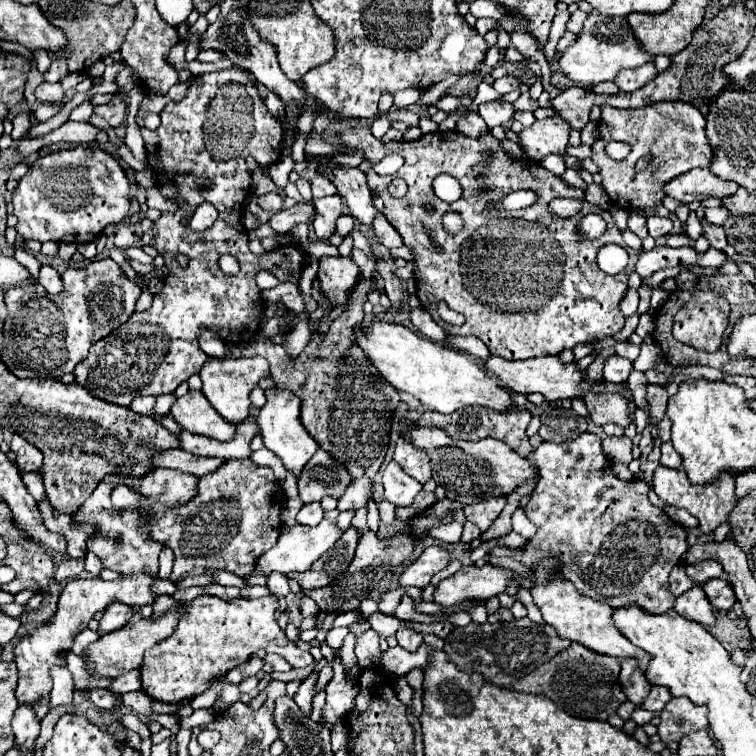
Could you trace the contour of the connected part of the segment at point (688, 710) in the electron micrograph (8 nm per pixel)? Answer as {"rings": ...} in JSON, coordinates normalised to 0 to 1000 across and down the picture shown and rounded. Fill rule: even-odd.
{"rings":[[[889,923],[878,939],[873,942],[873,958],[870,958],[870,974],[878,984],[899,981],[899,976],[915,966],[939,963],[937,955],[937,937],[921,934],[910,923]]]}

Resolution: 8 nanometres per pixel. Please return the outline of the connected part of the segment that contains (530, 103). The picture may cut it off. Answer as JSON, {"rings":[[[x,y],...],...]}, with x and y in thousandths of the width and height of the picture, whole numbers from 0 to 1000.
{"rings":[[[694,122],[689,124],[688,130],[677,140],[680,140],[681,146],[701,146],[701,148],[706,148],[712,143],[712,135],[704,132],[701,124]]]}

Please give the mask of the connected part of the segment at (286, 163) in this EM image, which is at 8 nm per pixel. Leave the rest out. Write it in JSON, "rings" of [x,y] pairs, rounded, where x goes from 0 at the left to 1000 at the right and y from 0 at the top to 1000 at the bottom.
{"rings":[[[373,206],[369,213],[362,216],[356,222],[356,233],[358,234],[362,243],[368,247],[369,253],[366,254],[378,262],[377,246],[382,241],[382,231],[389,224],[389,214],[381,206]]]}

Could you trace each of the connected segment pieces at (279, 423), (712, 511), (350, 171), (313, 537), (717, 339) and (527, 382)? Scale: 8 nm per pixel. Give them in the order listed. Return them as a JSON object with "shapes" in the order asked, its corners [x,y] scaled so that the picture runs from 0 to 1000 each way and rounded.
{"shapes":[[[[354,513],[354,516],[349,516],[349,521],[352,521],[352,534],[347,537],[344,550],[339,556],[347,569],[349,590],[354,595],[360,595],[376,611],[376,616],[394,630],[397,622],[402,619],[402,614],[413,606],[413,601],[421,593],[418,582],[407,574],[407,569],[402,566],[402,561],[397,556],[399,529],[389,519],[370,516],[370,513]]],[[[870,616],[865,622],[862,643],[865,643],[865,651],[870,653],[870,659],[876,659],[881,667],[889,667],[894,672],[907,672],[915,683],[921,683],[926,688],[926,698],[931,704],[944,704],[950,693],[960,690],[963,683],[966,683],[966,675],[974,667],[971,632],[966,627],[958,627],[958,624],[947,632],[947,638],[915,640],[905,622],[889,622],[889,619],[881,619],[881,616]]],[[[439,222],[439,241],[447,257],[458,265],[466,286],[474,288],[479,296],[492,296],[500,278],[495,275],[484,230],[474,222]]],[[[426,688],[421,696],[399,696],[392,693],[386,698],[376,698],[376,704],[370,706],[368,717],[362,725],[357,725],[352,733],[347,733],[344,738],[339,738],[336,743],[336,754],[333,759],[328,759],[323,767],[328,767],[331,762],[357,762],[360,757],[370,757],[370,759],[384,759],[384,757],[405,757],[415,741],[421,741],[434,725],[442,722],[442,717],[450,712],[450,701],[444,698],[444,690],[434,690]]],[[[918,386],[915,397],[892,418],[892,444],[913,458],[944,466],[955,455],[963,431],[966,405],[958,392],[944,386]]],[[[651,468],[643,479],[640,479],[640,487],[648,489],[669,513],[680,516],[680,519],[690,519],[690,521],[704,521],[704,519],[717,519],[722,524],[725,532],[733,532],[733,529],[743,529],[743,526],[772,526],[772,521],[778,521],[780,516],[783,519],[799,519],[796,508],[786,508],[783,513],[780,511],[772,511],[770,508],[770,500],[772,500],[772,492],[765,489],[757,479],[754,481],[743,481],[741,474],[704,474],[704,476],[669,476],[664,471],[656,471]]]]}

